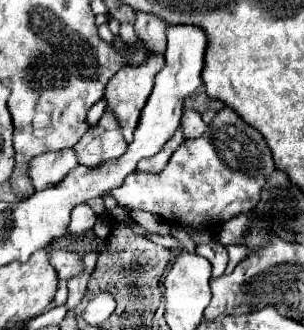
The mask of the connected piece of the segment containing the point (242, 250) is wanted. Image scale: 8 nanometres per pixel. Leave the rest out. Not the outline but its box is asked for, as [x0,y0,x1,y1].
[224,245,248,274]

